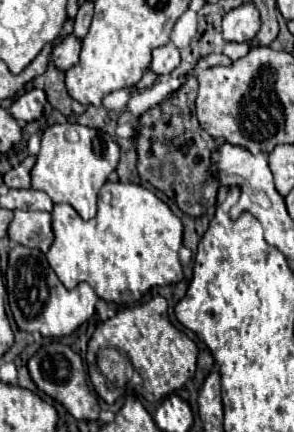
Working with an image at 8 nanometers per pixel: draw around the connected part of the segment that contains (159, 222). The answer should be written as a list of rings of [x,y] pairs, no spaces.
[[[107,181],[99,191],[97,215],[91,221],[77,217],[71,205],[55,205],[51,215],[55,241],[47,251],[47,261],[67,289],[89,283],[109,303],[135,305],[149,289],[183,279],[179,261],[183,225],[159,197],[141,185]]]

